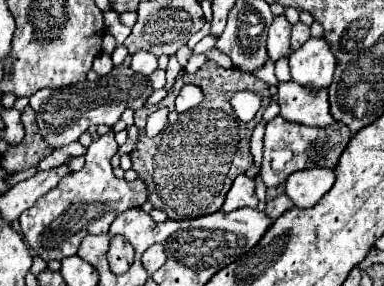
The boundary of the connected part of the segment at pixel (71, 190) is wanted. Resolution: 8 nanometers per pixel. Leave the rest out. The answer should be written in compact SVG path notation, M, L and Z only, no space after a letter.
M114 131L102 135L98 141L92 141L92 145L86 151L86 165L66 175L52 191L48 191L44 197L38 199L38 203L30 209L26 209L20 215L20 229L22 237L30 245L30 249L40 255L44 261L76 255L80 241L94 233L106 233L114 217L126 209L140 207L146 201L146 185L142 179L126 181L116 179L110 159L118 151L118 145L114 141Z

